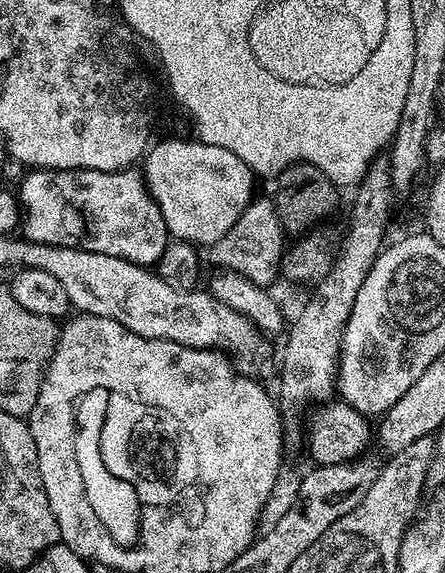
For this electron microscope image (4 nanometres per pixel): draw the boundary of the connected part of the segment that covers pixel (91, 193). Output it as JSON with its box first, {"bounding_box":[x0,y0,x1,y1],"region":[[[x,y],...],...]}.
{"bounding_box":[16,169,168,267],"region":[[[34,169],[16,189],[16,197],[24,216],[20,221],[20,233],[27,241],[45,245],[72,245],[75,249],[87,249],[131,261],[143,267],[157,266],[168,244],[166,225],[158,210],[158,204],[146,192],[143,178],[134,171],[105,173],[95,169]]]}

